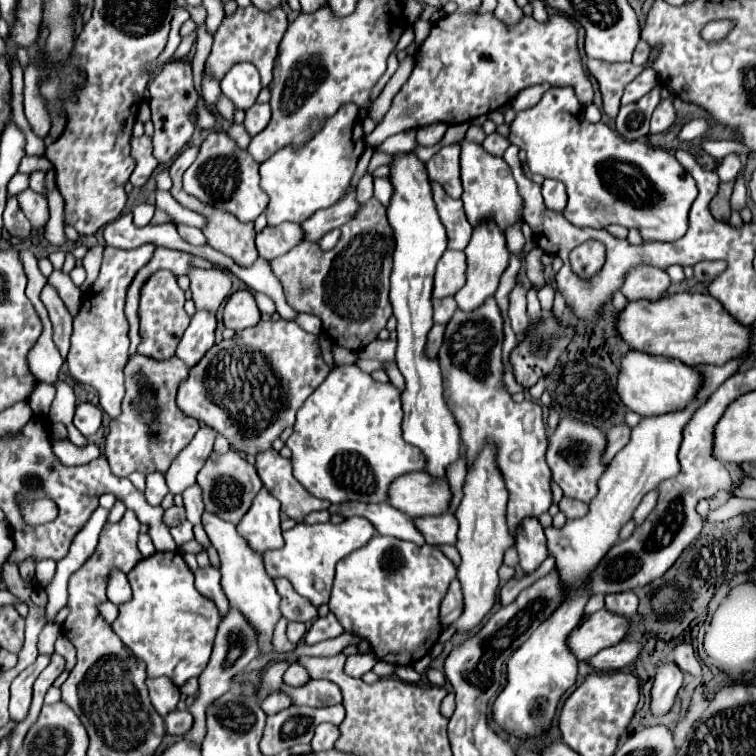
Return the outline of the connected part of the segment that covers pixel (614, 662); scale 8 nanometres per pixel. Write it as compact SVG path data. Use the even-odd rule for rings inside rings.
M620 641L612 647L602 649L594 657L590 657L586 663L594 671L618 671L618 669L634 663L634 659L640 655L640 649L642 647L636 641Z

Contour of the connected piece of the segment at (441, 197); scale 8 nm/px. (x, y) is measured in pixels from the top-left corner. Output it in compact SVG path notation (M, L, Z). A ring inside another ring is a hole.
M430 181L432 185L432 197L436 203L436 211L440 215L442 225L446 227L448 235L448 249L464 249L472 235L472 225L466 219L464 207L460 199L452 199L444 193L442 185L436 181Z

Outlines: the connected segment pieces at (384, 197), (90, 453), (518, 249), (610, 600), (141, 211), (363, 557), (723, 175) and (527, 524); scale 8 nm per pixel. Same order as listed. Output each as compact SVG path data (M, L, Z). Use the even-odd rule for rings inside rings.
M376 177L376 179L374 179L374 197L376 197L384 207L388 207L390 197L392 197L390 177Z
M52 439L52 449L54 449L56 456L61 457L61 463L67 466L84 465L100 455L100 451L98 451L98 447L94 443L84 445L84 447L76 447L70 441Z
M520 221L506 227L506 241L508 241L508 249L510 253L520 253L520 257L524 259L524 253L522 253L522 247L524 247L524 235L520 231Z
M628 591L628 593L614 593L614 595L606 595L606 609L622 615L622 617L632 617L638 609L638 597Z
M140 203L140 205L134 207L132 213L134 213L134 223L138 227L144 227L144 225L150 223L150 219L154 215L154 205L152 203Z
M376 535L372 537L372 541L368 541L364 547L356 549L336 565L330 611L336 613L344 631L360 635L370 643L376 659L392 665L412 665L432 649L442 631L438 623L440 601L444 599L444 593L454 577L456 567L440 549L432 545L418 547L410 541L400 541L396 537Z
M728 153L722 157L722 163L718 167L718 177L720 179L736 179L738 171L742 169L742 163L740 163L740 157L736 153Z
M528 519L524 521L524 525L520 525L520 533L516 535L516 549L524 573L534 573L540 563L548 557L546 535L538 519Z

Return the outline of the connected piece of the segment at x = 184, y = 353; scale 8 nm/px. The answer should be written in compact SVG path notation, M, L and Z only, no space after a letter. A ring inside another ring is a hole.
M196 311L176 349L176 355L188 367L194 367L204 357L204 353L214 345L214 329L216 329L216 317L204 311Z

